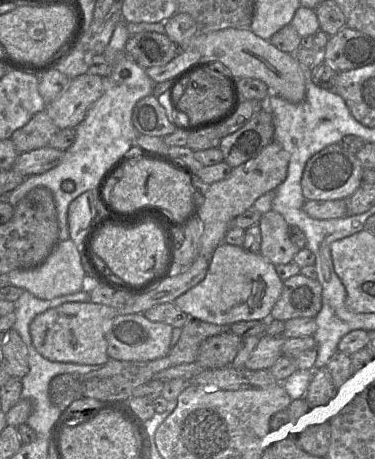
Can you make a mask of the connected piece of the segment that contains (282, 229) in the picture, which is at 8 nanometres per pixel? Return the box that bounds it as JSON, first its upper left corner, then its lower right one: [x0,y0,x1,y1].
[258,211,300,265]

